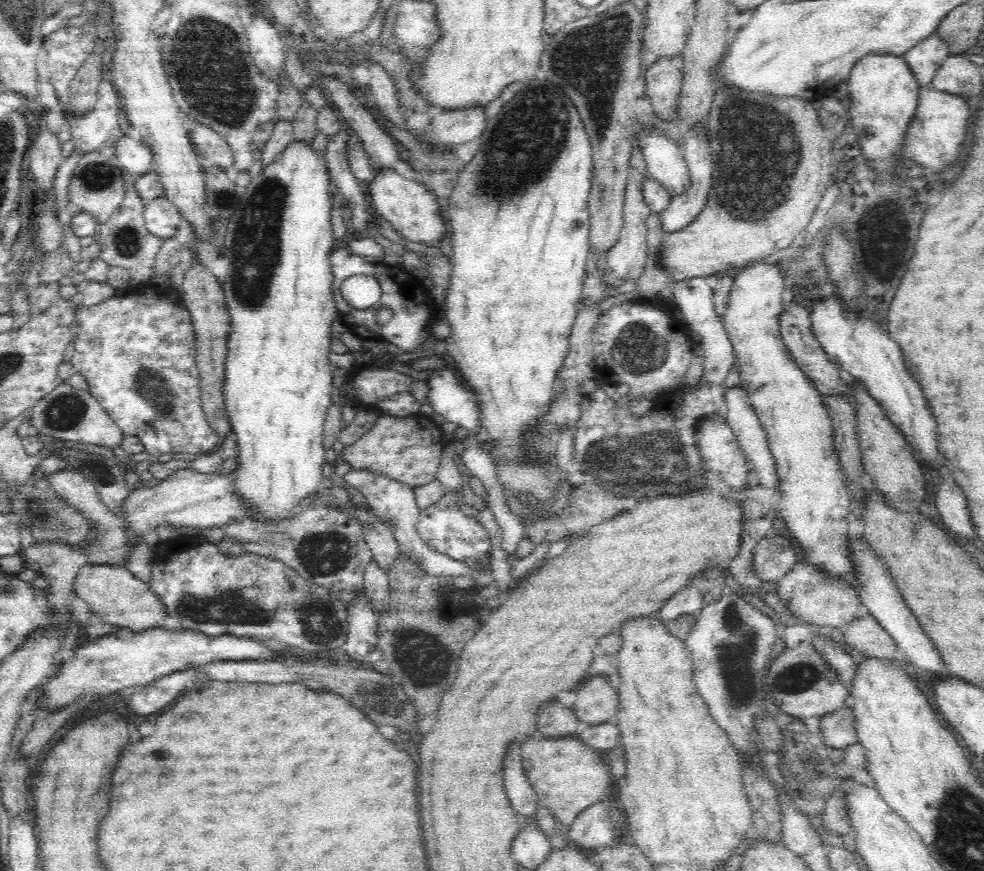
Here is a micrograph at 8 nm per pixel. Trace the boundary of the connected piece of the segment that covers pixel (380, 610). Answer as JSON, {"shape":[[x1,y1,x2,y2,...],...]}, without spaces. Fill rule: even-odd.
{"shape":[[372,559,363,574,366,597,370,599,373,606,374,615,378,620,389,611,389,586,387,572,378,566]]}

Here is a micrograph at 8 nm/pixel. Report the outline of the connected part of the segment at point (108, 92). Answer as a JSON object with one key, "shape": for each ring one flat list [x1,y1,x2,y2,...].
{"shape":[[109,78,102,79,92,112,66,122,75,149,89,153,114,148,115,141,125,133,124,123,119,120,121,114,118,93]]}

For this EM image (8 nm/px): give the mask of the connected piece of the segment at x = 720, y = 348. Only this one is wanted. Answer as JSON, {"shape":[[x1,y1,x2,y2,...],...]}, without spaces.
{"shape":[[693,278,690,281,674,282,670,287,673,291,672,303,675,303,680,310,680,320,688,331,698,333,704,341,699,348,704,349,704,372,701,376,700,386,718,386,724,384,726,373,730,366,735,364,733,349,723,328,721,317,714,311,714,301,712,301,712,289,706,285,705,278]]}

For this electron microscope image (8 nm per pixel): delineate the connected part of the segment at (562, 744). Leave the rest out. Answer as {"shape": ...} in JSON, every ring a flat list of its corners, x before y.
{"shape":[[532,736,521,750,526,780,536,793,539,806,544,807,559,823,570,827,574,820,590,806,607,802,613,777,602,753,582,743,578,737,544,739]]}

